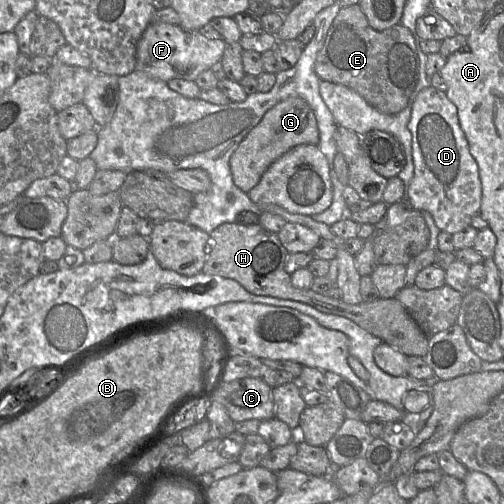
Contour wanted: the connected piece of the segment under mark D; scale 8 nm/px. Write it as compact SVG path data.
M430 85L416 96L408 129L412 134L414 175L408 187L407 201L414 209L430 213L440 231L455 234L471 224L472 218L480 212L481 205L478 165L469 151L468 141L459 123L457 107L448 99L446 92Z

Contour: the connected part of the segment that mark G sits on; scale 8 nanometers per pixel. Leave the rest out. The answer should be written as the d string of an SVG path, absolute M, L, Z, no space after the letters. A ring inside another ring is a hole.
M288 97L268 110L261 121L246 135L230 157L234 184L248 193L260 181L268 167L283 154L299 145L318 145L319 129L315 113L306 100Z

